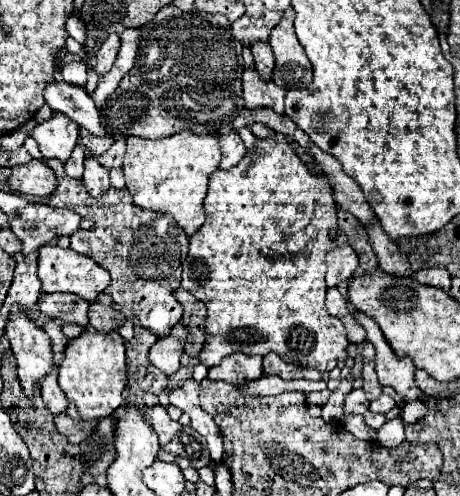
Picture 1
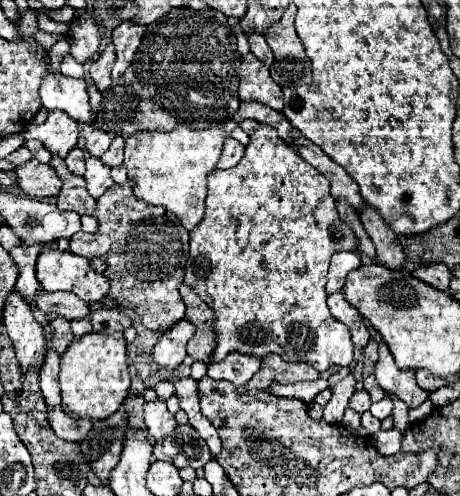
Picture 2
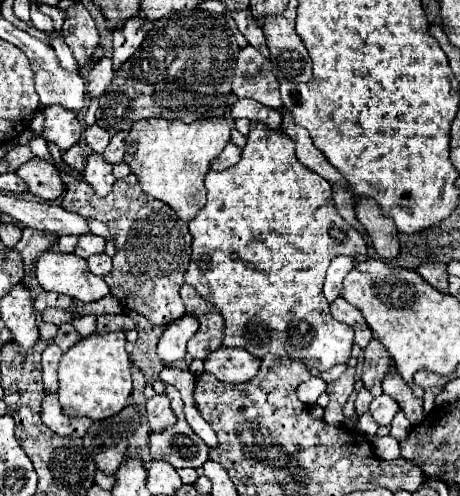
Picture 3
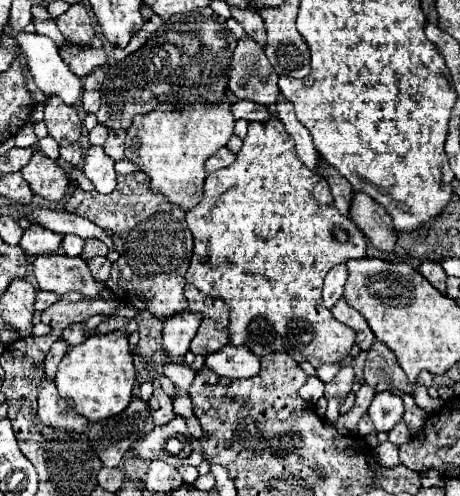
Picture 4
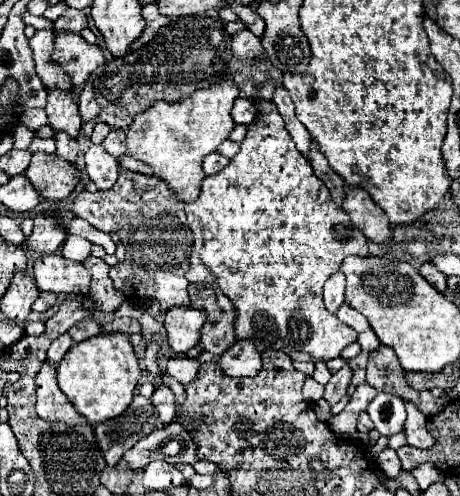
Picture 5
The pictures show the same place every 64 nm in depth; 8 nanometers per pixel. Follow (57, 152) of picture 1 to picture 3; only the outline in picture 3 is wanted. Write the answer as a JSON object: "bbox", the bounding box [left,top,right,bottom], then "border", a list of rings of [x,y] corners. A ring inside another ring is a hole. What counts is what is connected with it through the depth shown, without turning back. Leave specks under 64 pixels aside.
{"bbox":[42,104,82,150],"border":[[[52,104],[44,108],[44,116],[46,116],[46,126],[42,136],[48,142],[54,142],[60,150],[66,150],[78,142],[82,134],[82,124],[74,112],[66,110],[60,104]]]}

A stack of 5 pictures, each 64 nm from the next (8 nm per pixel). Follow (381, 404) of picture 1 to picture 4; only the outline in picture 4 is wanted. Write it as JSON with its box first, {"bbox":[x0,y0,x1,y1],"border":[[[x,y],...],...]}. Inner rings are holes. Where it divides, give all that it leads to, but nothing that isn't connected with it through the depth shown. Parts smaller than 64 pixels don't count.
{"bbox":[368,392,404,432],"border":[[[376,392],[368,416],[372,418],[378,432],[390,432],[404,416],[404,404],[398,394],[392,392]]]}

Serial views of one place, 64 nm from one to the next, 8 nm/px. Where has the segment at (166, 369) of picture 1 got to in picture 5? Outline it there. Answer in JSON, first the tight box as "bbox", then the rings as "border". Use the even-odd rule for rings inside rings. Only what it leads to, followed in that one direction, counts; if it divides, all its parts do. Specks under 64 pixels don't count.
{"bbox":[164,306,206,356],"border":[[[180,306],[170,308],[164,316],[164,328],[168,332],[170,348],[180,356],[200,342],[200,330],[206,322],[206,310]]]}

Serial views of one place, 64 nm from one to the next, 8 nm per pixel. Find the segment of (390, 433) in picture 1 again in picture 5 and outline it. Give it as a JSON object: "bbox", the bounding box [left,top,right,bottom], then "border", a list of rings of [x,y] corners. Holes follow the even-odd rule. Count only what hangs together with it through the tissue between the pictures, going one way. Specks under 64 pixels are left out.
{"bbox":[378,448,402,478],"border":[[[386,448],[386,450],[378,456],[378,466],[382,468],[384,474],[388,474],[388,478],[396,478],[396,476],[402,472],[400,458],[398,458],[396,450],[390,450],[390,448]]]}

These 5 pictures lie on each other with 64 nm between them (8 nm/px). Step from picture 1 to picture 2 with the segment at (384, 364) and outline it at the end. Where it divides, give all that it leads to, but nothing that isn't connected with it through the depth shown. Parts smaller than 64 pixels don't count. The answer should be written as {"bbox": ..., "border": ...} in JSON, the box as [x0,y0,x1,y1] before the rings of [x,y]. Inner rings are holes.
{"bbox":[370,328,428,408],"border":[[[370,328],[370,334],[374,340],[378,340],[378,346],[380,346],[380,360],[376,364],[376,380],[378,380],[380,388],[386,394],[400,398],[408,408],[418,408],[428,398],[428,392],[424,392],[416,384],[414,372],[404,372],[404,370],[396,368],[394,358],[390,354],[388,346],[382,344],[382,338],[378,336],[378,332]]]}

